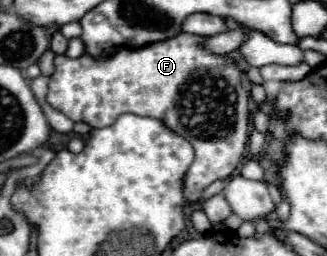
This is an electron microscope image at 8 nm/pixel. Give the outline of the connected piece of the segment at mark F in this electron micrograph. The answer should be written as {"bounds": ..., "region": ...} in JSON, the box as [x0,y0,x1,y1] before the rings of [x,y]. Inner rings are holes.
{"bounds":[47,33,249,203],"region":[[[179,33],[173,39],[145,45],[141,49],[121,49],[107,59],[91,59],[89,55],[69,59],[67,55],[55,55],[55,73],[49,77],[47,103],[67,115],[73,123],[87,123],[91,129],[111,125],[123,113],[135,113],[163,121],[165,127],[185,137],[195,149],[195,161],[183,179],[183,195],[187,203],[197,203],[201,191],[209,183],[233,175],[249,141],[249,93],[241,85],[243,71],[229,55],[205,51],[203,43],[205,37]]]}

